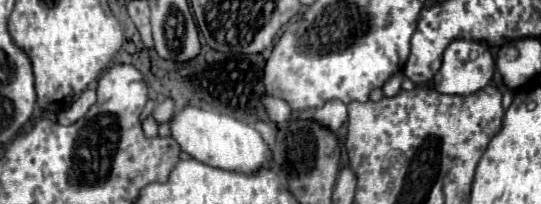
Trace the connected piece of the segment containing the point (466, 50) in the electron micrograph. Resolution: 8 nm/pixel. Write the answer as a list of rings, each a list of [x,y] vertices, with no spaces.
[[[454,40],[444,50],[442,66],[434,76],[434,88],[442,94],[474,94],[490,84],[494,58],[486,44],[476,40]]]

